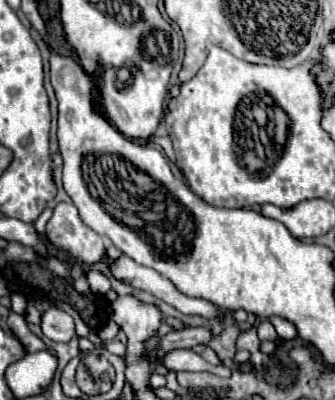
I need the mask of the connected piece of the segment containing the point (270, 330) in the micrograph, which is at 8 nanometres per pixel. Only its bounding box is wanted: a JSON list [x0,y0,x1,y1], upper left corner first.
[258,321,276,341]

